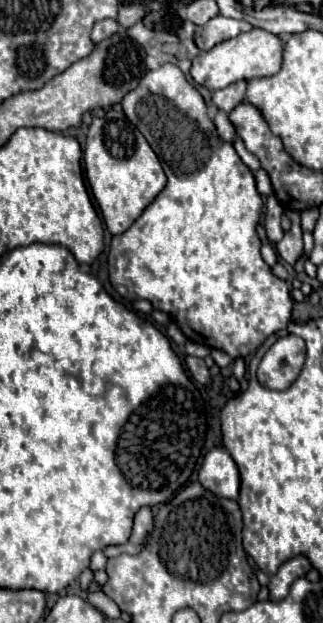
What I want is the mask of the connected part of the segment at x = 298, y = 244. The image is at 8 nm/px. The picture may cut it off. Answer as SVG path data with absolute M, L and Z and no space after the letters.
M286 209L284 215L290 217L292 221L292 229L288 233L284 233L282 241L276 243L276 251L280 255L280 259L284 259L286 263L294 265L298 257L302 257L304 253L304 243L302 243L302 229L300 229L300 213L298 211L290 211Z

